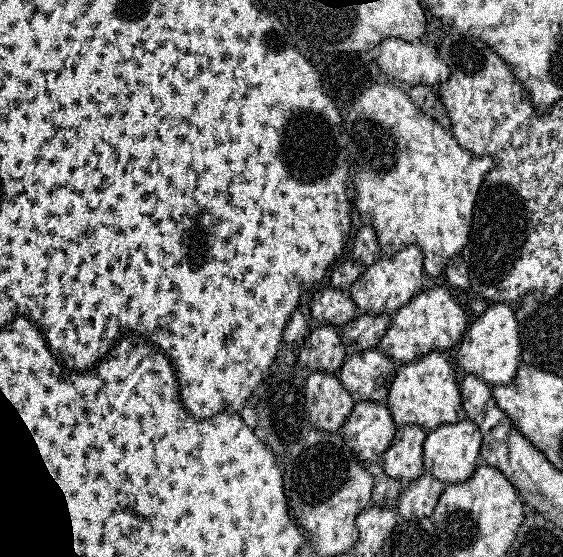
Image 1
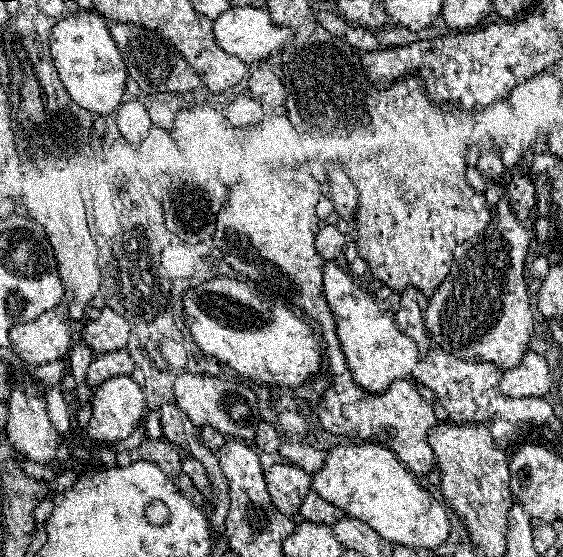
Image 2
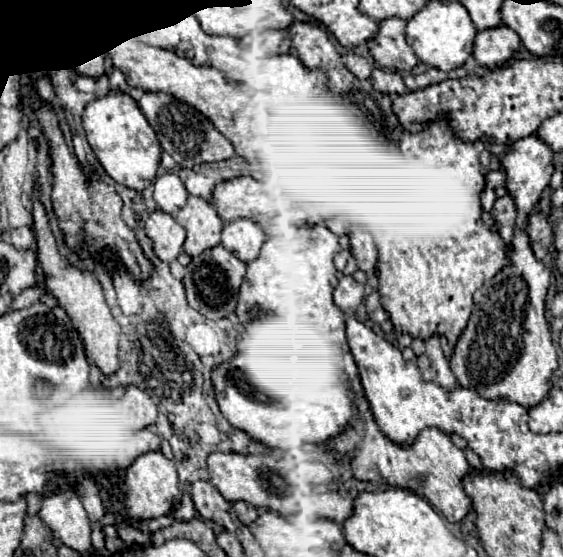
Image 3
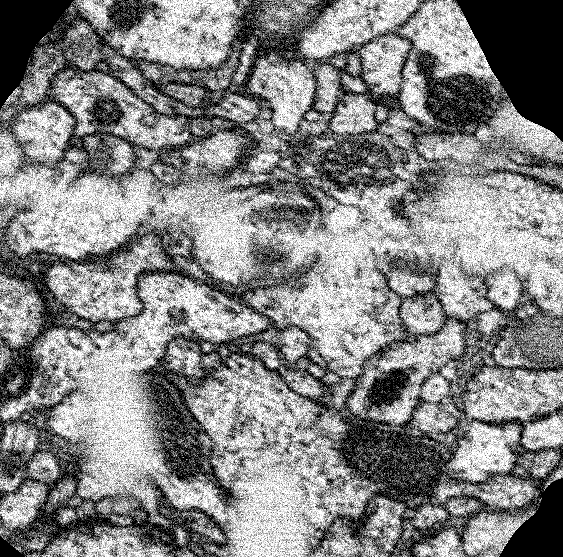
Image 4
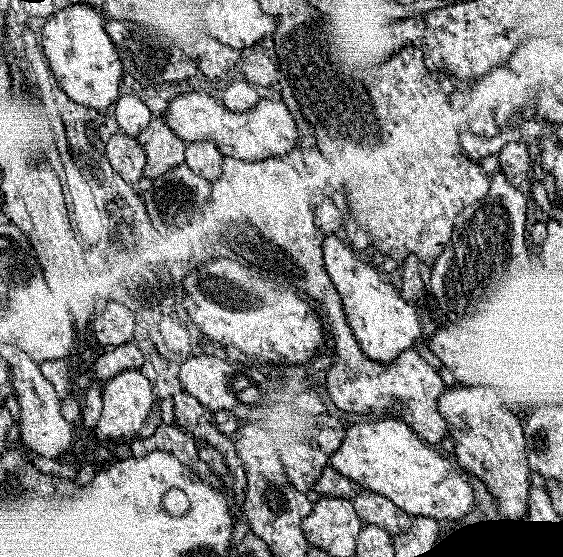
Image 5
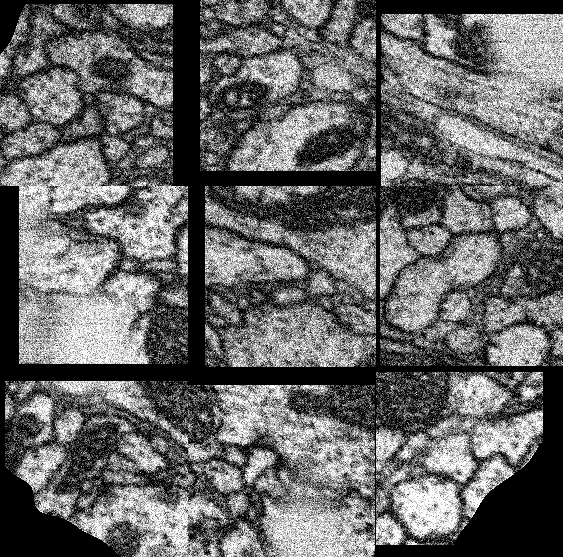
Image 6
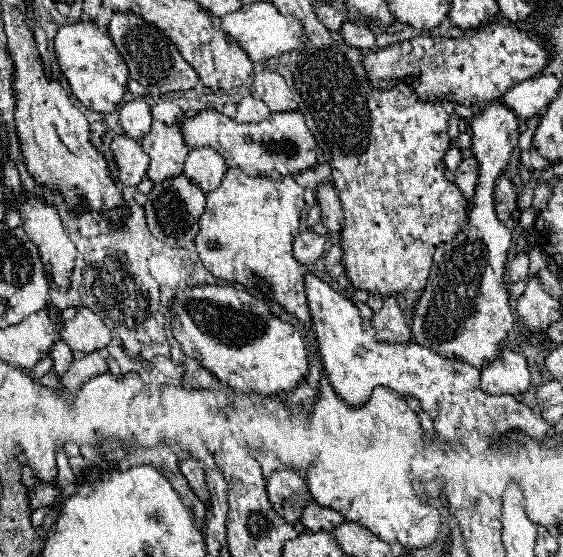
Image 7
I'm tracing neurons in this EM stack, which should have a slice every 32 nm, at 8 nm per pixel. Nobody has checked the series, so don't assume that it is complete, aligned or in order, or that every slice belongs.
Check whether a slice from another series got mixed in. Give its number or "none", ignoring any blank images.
1

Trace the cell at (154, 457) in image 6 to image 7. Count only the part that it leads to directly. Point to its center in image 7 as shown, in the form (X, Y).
(539, 311)

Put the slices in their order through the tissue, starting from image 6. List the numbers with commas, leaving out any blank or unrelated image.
6, 5, 2, 3, 7, 4

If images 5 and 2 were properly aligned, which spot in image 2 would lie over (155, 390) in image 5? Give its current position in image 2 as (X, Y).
(144, 399)

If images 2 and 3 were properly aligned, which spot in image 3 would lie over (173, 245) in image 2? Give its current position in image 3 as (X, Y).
(195, 320)

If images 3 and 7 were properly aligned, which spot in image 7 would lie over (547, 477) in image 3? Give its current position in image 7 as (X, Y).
(496, 444)

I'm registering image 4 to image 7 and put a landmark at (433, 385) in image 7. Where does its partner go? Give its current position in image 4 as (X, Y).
(110, 353)

